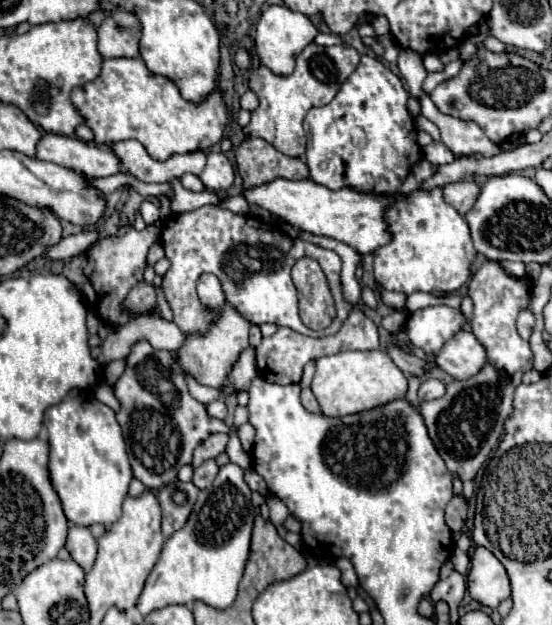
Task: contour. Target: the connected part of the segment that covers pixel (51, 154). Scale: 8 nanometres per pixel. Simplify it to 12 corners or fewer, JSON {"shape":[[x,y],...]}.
{"shape":[[46,133],[36,157],[86,177],[122,171],[106,145]]}

